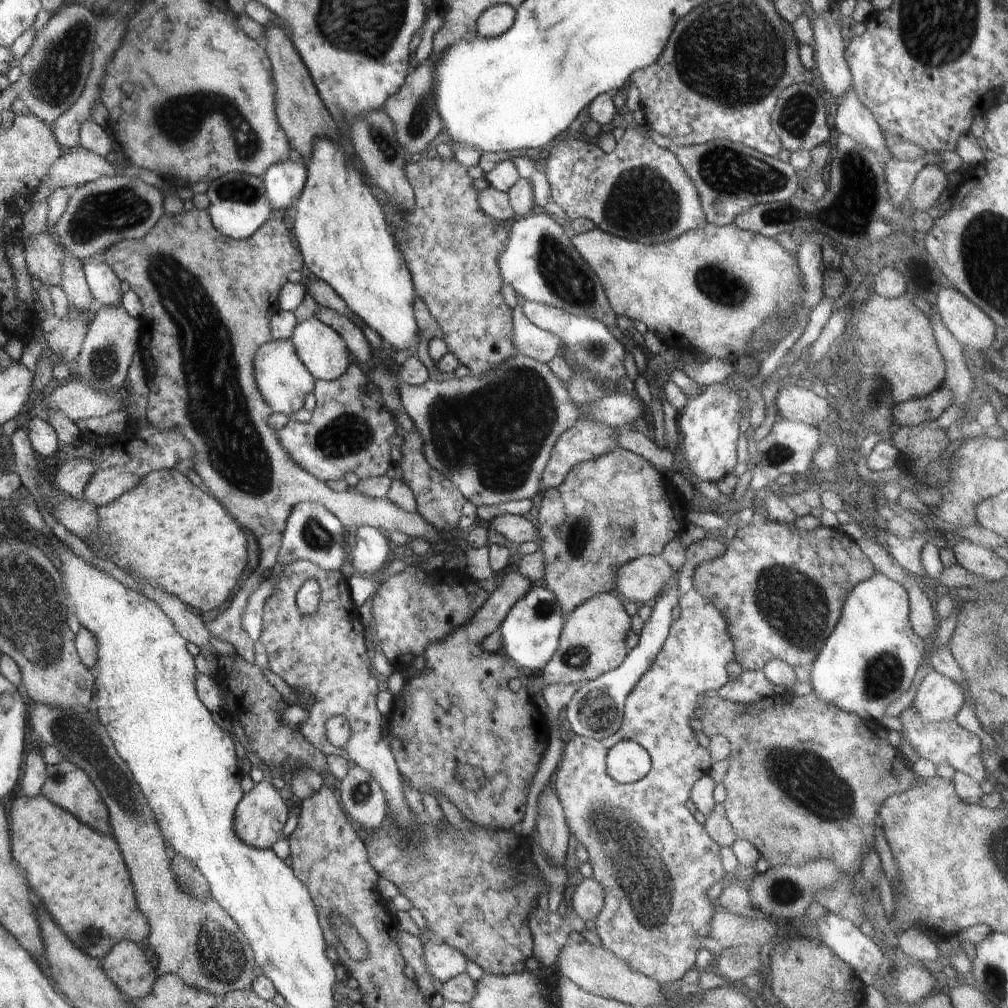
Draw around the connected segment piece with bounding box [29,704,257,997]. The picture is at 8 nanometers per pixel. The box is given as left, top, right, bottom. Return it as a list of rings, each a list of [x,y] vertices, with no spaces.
[[[38,704],[36,709],[31,712],[32,720],[29,720],[30,727],[36,734],[38,734],[38,738],[44,742],[44,744],[50,744],[50,746],[56,746],[62,754],[64,754],[64,761],[72,762],[76,765],[79,765],[80,768],[84,770],[88,774],[92,780],[94,780],[96,788],[100,792],[100,796],[107,804],[107,808],[110,812],[111,818],[111,826],[112,830],[114,830],[114,839],[118,840],[119,847],[122,849],[123,859],[127,863],[128,872],[131,872],[131,879],[134,881],[135,885],[135,895],[136,900],[138,901],[140,912],[144,913],[144,916],[147,916],[148,924],[151,924],[151,934],[148,936],[148,945],[144,946],[151,957],[151,961],[155,963],[155,973],[156,976],[162,976],[163,974],[175,974],[176,976],[180,976],[180,980],[184,980],[184,984],[188,984],[188,986],[192,986],[192,988],[199,988],[203,991],[208,991],[210,994],[216,995],[217,997],[222,997],[226,993],[236,992],[236,991],[248,991],[252,989],[252,982],[254,982],[254,978],[257,976],[257,966],[256,959],[254,953],[252,952],[252,948],[250,948],[250,944],[248,944],[248,940],[246,940],[246,936],[242,934],[240,928],[238,928],[238,924],[230,918],[228,912],[224,910],[220,906],[220,904],[216,903],[216,900],[212,898],[212,894],[204,900],[204,902],[198,902],[198,900],[194,900],[194,898],[190,898],[180,890],[180,884],[176,884],[176,878],[172,876],[172,868],[171,861],[166,854],[166,850],[164,850],[164,840],[162,840],[162,836],[160,836],[160,830],[156,828],[156,818],[154,818],[154,814],[150,812],[150,808],[148,808],[148,804],[146,804],[146,800],[144,800],[144,794],[140,792],[142,790],[139,787],[139,781],[136,780],[135,773],[131,771],[131,767],[127,764],[127,761],[124,761],[118,754],[118,750],[115,748],[114,742],[110,742],[110,738],[108,738],[108,734],[106,734],[106,730],[94,720],[94,724],[92,724],[92,707],[76,706],[76,708],[56,708],[56,706],[48,706],[47,704]]]

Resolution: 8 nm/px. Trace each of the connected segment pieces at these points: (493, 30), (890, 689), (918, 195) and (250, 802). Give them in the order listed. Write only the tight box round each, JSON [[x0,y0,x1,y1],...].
[[477,4,516,38],[809,572,929,722],[908,163,948,213],[232,766,288,850]]

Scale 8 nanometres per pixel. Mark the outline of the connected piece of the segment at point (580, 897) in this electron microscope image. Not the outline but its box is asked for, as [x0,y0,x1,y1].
[571,878,603,919]

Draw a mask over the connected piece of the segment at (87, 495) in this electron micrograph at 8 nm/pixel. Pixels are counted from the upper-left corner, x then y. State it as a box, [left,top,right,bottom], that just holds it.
[83,468,139,507]

